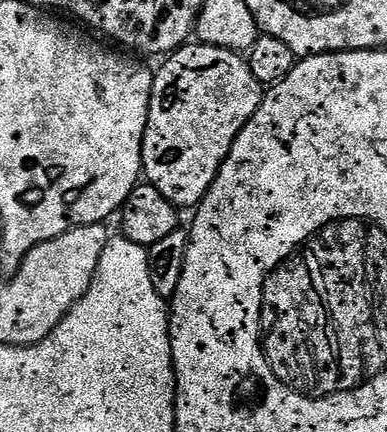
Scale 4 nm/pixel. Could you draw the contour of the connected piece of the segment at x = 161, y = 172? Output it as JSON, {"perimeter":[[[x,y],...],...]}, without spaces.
{"perimeter":[[[188,42],[166,56],[162,63],[163,68],[155,71],[147,128],[143,134],[143,175],[176,209],[195,209],[207,196],[241,129],[245,129],[263,103],[265,87],[253,77],[250,62],[240,52],[208,43]]]}

